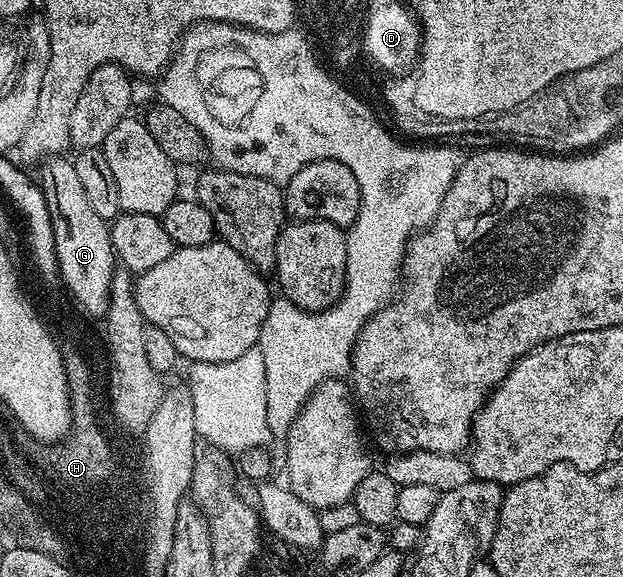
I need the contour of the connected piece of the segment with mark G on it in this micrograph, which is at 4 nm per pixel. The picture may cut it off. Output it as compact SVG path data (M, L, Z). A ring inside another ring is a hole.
M51 154L41 161L40 185L51 215L52 234L55 235L56 258L61 287L70 291L77 311L83 317L105 317L110 309L110 283L116 271L116 257L110 241L108 221L96 214L88 203L73 159L62 154Z

